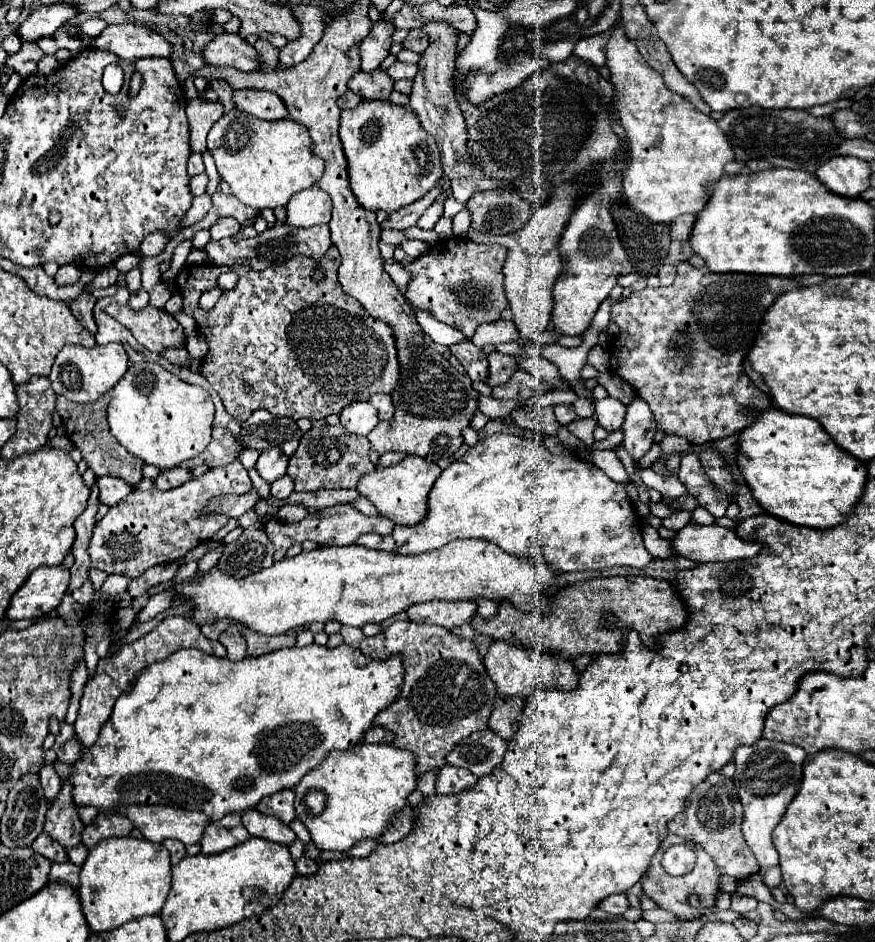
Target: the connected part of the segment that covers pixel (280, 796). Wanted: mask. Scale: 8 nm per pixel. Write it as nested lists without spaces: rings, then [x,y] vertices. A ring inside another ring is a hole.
[[[279,790],[275,794],[271,794],[269,798],[263,798],[257,806],[257,812],[267,814],[267,816],[275,816],[281,822],[289,824],[295,818],[295,810],[293,810],[293,790]]]

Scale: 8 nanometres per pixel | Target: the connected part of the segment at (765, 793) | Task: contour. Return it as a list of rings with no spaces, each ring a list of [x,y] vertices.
[[[761,738],[759,742],[755,742],[751,746],[737,746],[737,750],[733,754],[733,762],[737,768],[733,782],[735,782],[737,794],[739,794],[739,800],[743,806],[741,830],[745,834],[749,848],[753,850],[757,862],[761,864],[761,872],[747,880],[739,881],[735,892],[741,896],[749,896],[759,902],[765,902],[765,904],[773,906],[773,910],[777,910],[779,904],[773,900],[769,888],[761,882],[761,874],[765,870],[769,870],[771,866],[779,864],[779,854],[771,842],[771,834],[773,834],[775,826],[781,822],[789,802],[795,798],[795,794],[801,786],[805,756],[807,756],[805,750],[801,750],[793,744],[773,742],[773,740],[765,740],[765,738]]]

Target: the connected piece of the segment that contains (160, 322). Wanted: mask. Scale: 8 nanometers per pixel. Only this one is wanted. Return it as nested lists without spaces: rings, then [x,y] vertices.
[[[109,304],[105,312],[121,322],[135,340],[151,352],[159,354],[165,348],[181,346],[185,340],[181,324],[171,314],[155,306],[145,306],[135,312],[123,304]]]

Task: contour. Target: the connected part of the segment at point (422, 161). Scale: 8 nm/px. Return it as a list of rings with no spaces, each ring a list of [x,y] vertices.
[[[363,100],[359,106],[341,112],[339,138],[349,162],[351,192],[367,210],[397,212],[423,198],[443,176],[435,138],[423,130],[417,114],[405,106],[385,100]]]

